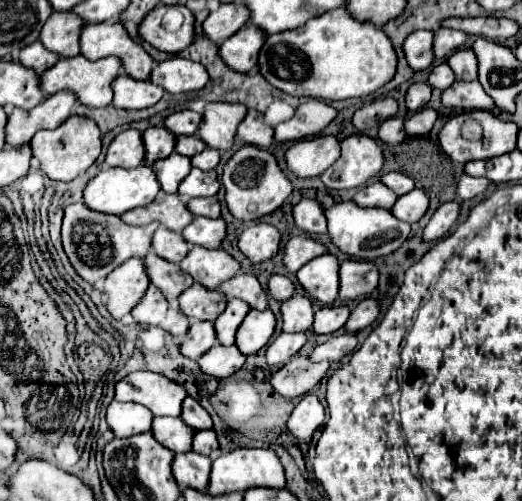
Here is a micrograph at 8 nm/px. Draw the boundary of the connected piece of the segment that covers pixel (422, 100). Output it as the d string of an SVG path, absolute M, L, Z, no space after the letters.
M412 83L406 93L406 105L412 111L418 111L420 107L426 107L430 101L430 85L428 83Z

